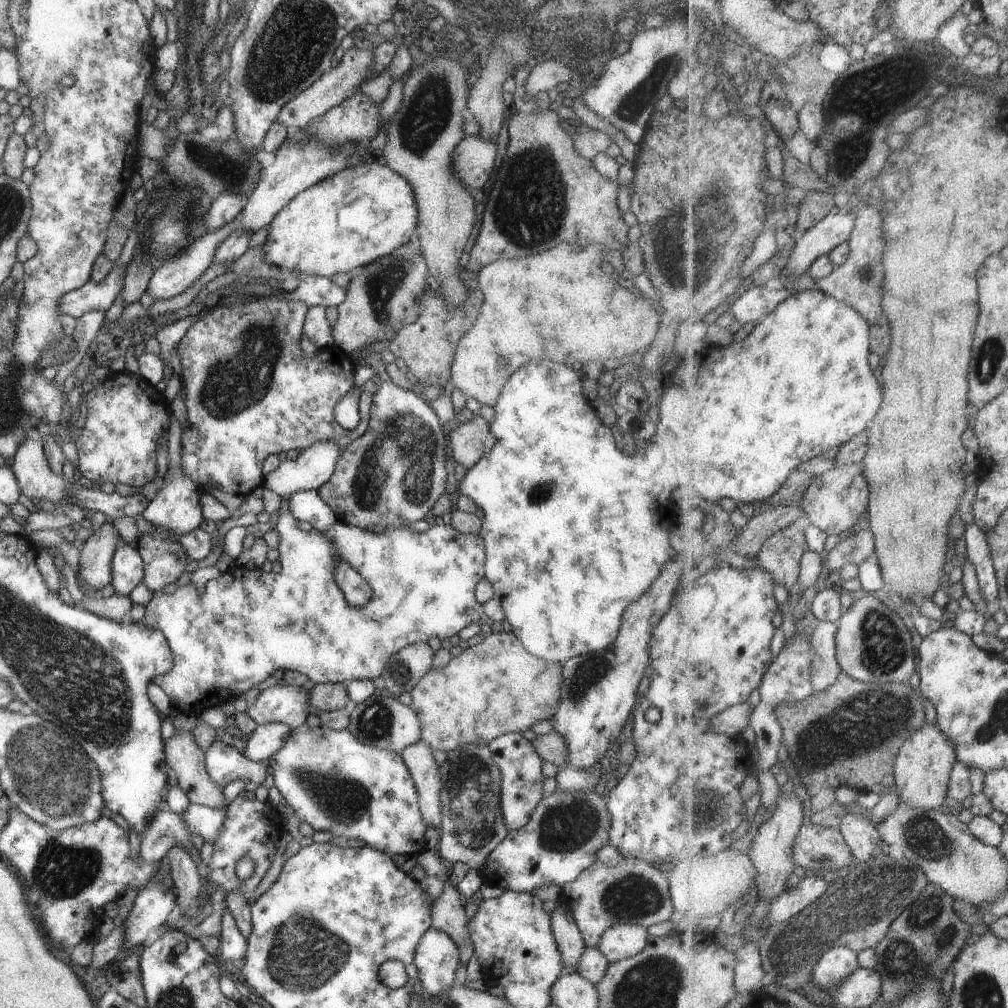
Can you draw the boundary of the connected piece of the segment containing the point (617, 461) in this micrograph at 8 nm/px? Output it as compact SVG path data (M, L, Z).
M817 289L800 291L799 293L796 292L794 295L789 296L789 298L779 304L779 306L769 314L763 322L757 324L752 332L742 341L732 341L728 345L716 346L708 343L701 337L691 338L691 340L688 341L677 353L672 364L661 377L663 388L661 395L655 399L657 403L657 417L654 419L656 425L655 432L647 439L647 446L643 448L643 454L635 452L636 454L633 454L633 456L626 456L621 453L614 443L611 428L605 426L605 424L597 418L596 411L591 405L591 402L587 401L581 392L582 379L579 376L579 372L571 370L570 367L565 366L564 364L551 362L549 359L530 360L528 363L525 363L513 372L513 374L511 374L507 379L507 382L500 388L496 403L493 406L494 419L488 425L490 428L489 432L495 437L495 442L489 452L483 453L483 456L480 456L480 459L465 471L462 479L458 480L456 495L463 494L471 498L479 510L481 523L478 535L483 539L485 547L483 576L491 583L493 598L499 600L499 604L504 612L504 618L510 624L511 628L513 628L513 634L519 638L521 646L523 646L529 654L547 660L547 662L563 662L563 660L567 660L567 658L580 654L605 650L605 648L613 642L613 639L618 633L618 626L620 625L620 618L624 608L630 602L639 598L639 595L643 594L643 592L650 587L650 584L655 580L655 576L657 576L659 571L663 568L663 564L666 564L669 559L673 559L673 556L675 556L678 551L684 550L681 546L681 542L669 542L669 534L663 534L663 520L651 520L651 518L647 518L645 512L649 512L649 510L653 512L653 510L657 508L657 500L663 502L663 498L669 498L670 496L677 497L678 493L695 493L701 495L705 500L708 500L714 505L719 504L719 502L725 500L725 498L732 498L737 504L751 502L761 502L764 504L782 489L782 486L786 484L790 474L794 473L796 466L809 460L809 458L813 458L813 456L816 457L823 454L825 450L829 450L829 448L833 448L833 446L842 446L852 438L855 438L858 434L867 431L874 418L878 416L879 409L882 408L883 402L883 390L881 390L881 386L879 386L879 382L877 382L877 378L875 378L875 374L873 374L873 370L871 370L871 366L869 366L869 353L872 352L869 344L870 323L867 322L867 319L863 318L863 315L859 314L858 310L850 307L846 302L840 301L838 298L833 298L833 296Z

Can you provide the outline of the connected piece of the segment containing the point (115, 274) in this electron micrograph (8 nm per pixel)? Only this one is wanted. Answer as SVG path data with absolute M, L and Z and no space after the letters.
M115 261L112 269L101 282L95 284L87 281L83 286L66 292L58 302L59 317L68 314L76 319L87 311L106 311L113 302L118 281L122 278L121 268Z

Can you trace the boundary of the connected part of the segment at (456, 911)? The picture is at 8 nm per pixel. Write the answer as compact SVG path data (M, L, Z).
M445 883L441 894L431 904L430 926L445 932L457 945L459 964L467 964L474 950L474 944L468 933L463 911L464 906L459 898L460 892L451 883Z

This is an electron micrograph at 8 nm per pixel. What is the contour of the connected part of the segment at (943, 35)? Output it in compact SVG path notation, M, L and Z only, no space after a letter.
M974 9L969 15L959 13L939 29L935 42L943 50L949 51L951 56L962 59L972 52L972 47L965 42L966 30L969 26L979 26L983 21L982 9Z

